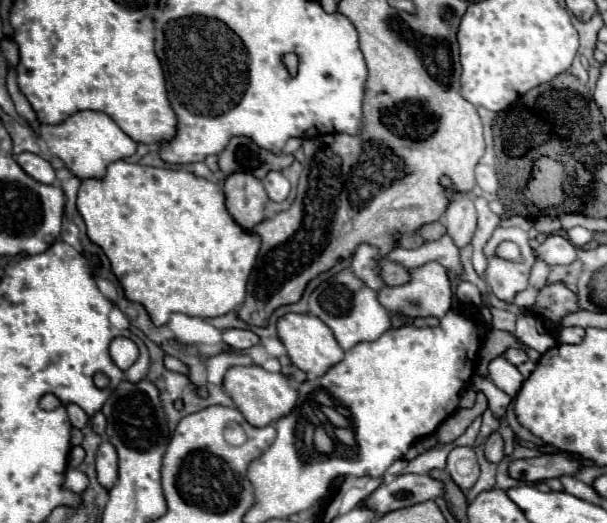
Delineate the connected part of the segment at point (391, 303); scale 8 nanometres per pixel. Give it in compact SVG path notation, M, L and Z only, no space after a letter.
M427 263L423 267L411 269L411 281L399 287L383 287L379 291L379 299L381 305L389 309L389 313L403 313L411 319L415 317L429 317L435 315L437 319L441 319L445 315L445 311L451 309L451 285L449 285L449 277L443 265L439 263Z

